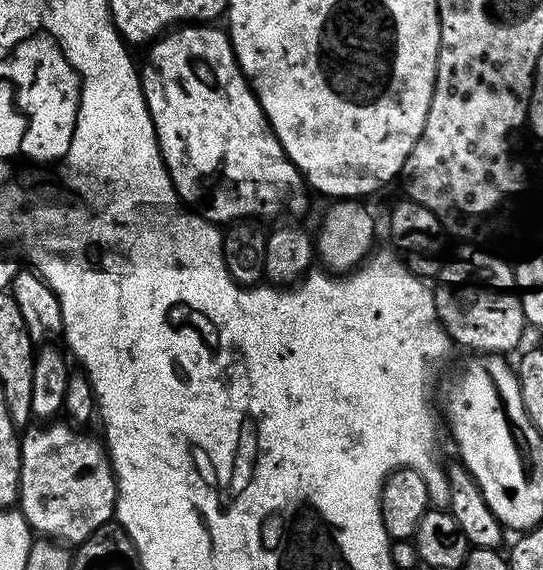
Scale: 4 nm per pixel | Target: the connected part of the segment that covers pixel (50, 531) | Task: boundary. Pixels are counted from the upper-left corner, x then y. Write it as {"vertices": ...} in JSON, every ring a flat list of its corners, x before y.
{"vertices":[[62,420,31,425,27,434,21,435,22,467,16,506,35,535,63,544,81,544,115,517,118,488,103,443,77,434,73,425,58,421]]}

